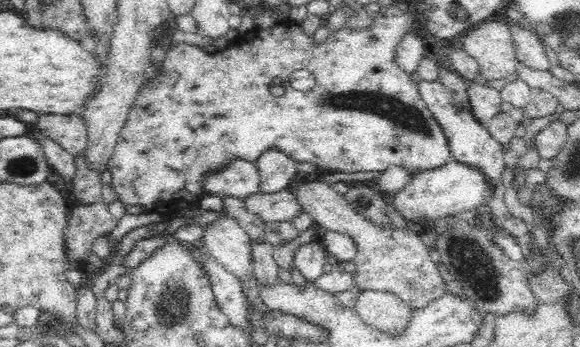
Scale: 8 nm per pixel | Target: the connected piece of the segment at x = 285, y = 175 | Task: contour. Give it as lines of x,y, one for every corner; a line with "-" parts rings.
271,146
254,163
260,173
260,191
272,194
285,189
297,175
297,162
283,150

